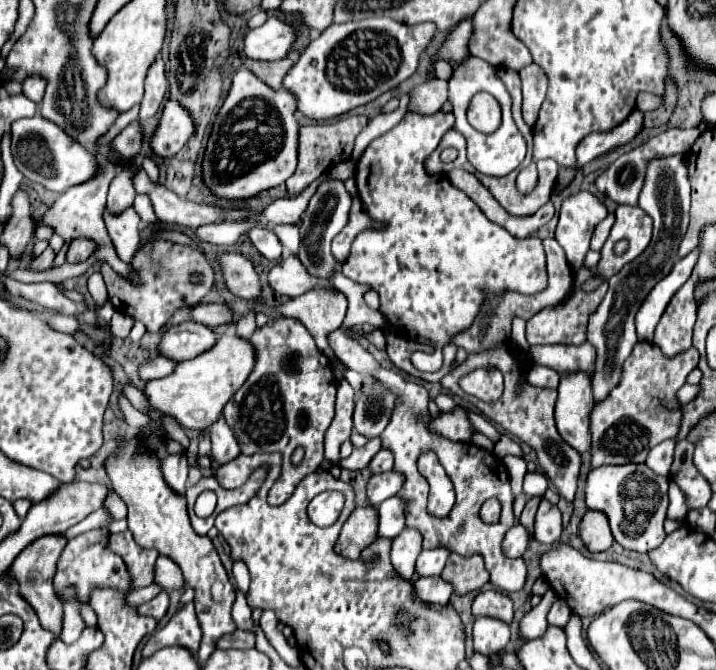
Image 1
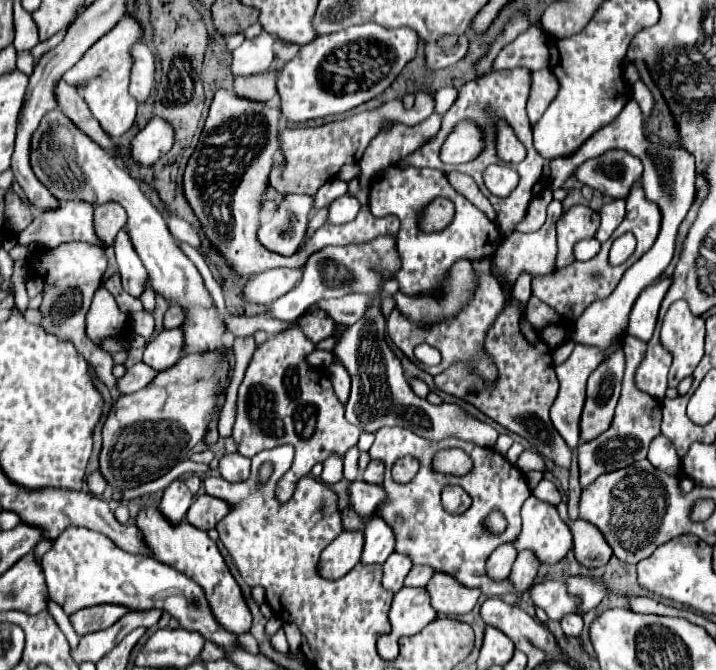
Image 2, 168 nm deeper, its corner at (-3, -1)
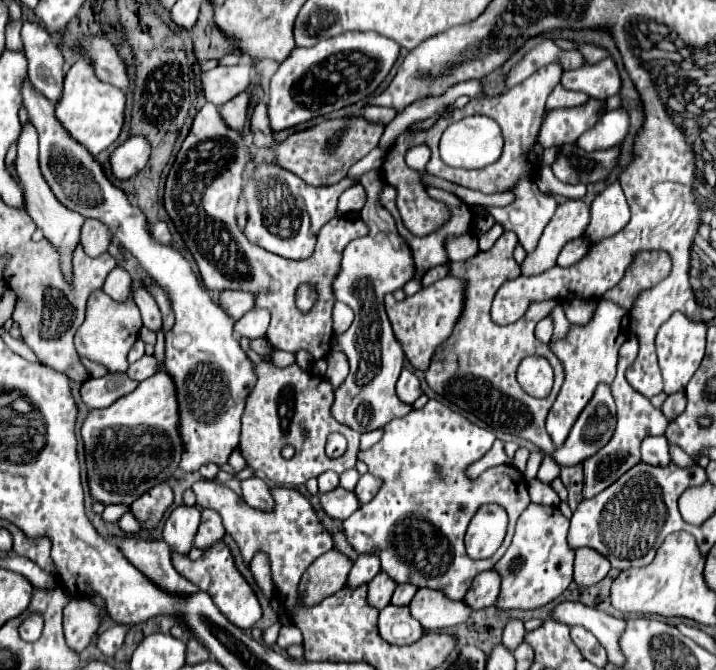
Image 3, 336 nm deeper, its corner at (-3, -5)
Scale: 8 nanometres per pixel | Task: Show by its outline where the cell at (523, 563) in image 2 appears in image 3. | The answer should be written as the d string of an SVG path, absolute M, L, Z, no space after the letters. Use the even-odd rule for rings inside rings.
M509 620L505 630L503 630L503 644L509 650L515 650L515 646L519 646L523 642L523 634L525 634L523 622L521 620Z

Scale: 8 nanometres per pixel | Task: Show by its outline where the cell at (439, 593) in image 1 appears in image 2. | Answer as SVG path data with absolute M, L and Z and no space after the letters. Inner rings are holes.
M403 588L393 596L389 622L395 636L415 636L435 616L437 612L431 608L425 588Z

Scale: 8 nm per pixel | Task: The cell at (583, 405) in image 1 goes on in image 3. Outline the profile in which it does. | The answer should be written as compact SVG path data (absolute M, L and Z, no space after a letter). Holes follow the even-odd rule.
M599 300L591 326L587 328L571 326L571 334L565 340L551 344L551 350L561 360L563 370L565 370L565 382L547 416L547 432L553 438L555 446L563 446L563 442L567 440L571 426L575 424L585 404L591 400L595 386L599 382L613 382L615 372L617 372L619 348L627 340L627 328L629 328L629 312L619 308L615 302Z

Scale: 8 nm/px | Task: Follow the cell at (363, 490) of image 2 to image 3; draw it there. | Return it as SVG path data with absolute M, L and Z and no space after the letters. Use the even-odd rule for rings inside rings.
M339 486L327 494L321 494L321 506L329 516L333 516L337 520L345 520L361 508L361 502L355 492Z

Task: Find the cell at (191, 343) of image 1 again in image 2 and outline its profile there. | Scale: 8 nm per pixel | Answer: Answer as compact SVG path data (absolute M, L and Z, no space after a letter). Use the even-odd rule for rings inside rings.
M175 328L163 330L145 346L143 362L153 370L161 372L171 368L181 356L183 356L183 332Z

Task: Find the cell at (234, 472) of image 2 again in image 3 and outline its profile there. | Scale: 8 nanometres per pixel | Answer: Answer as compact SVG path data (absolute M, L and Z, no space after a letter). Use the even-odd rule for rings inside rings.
M247 478L241 482L243 500L259 510L271 510L273 498L269 494L269 486L261 478Z

